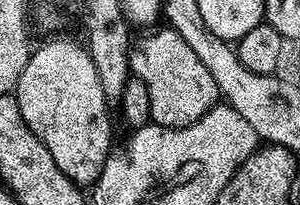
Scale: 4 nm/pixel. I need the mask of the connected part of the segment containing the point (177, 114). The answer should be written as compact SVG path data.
M186 41L182 43L156 43L156 63L136 63L136 69L131 73L146 85L150 93L150 113L152 123L158 127L185 127L197 123L203 115L211 111L218 103L218 92L214 85L214 77L210 77L210 69L198 61L198 56Z

